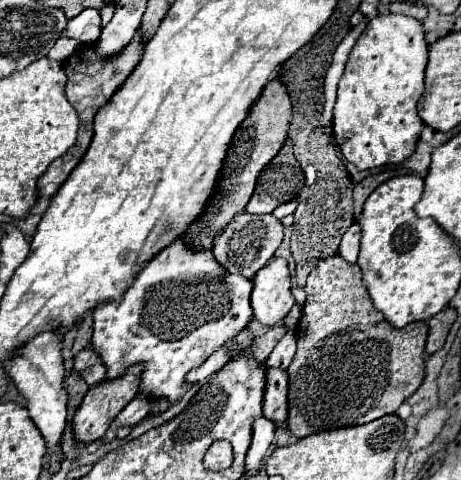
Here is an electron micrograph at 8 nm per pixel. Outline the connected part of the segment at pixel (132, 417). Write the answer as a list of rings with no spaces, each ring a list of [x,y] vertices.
[[[139,391],[139,395],[117,415],[117,419],[113,421],[113,425],[109,427],[107,435],[105,435],[105,441],[111,441],[115,437],[115,429],[119,425],[137,425],[145,415],[149,413],[149,403],[147,403],[147,397],[143,391]]]

